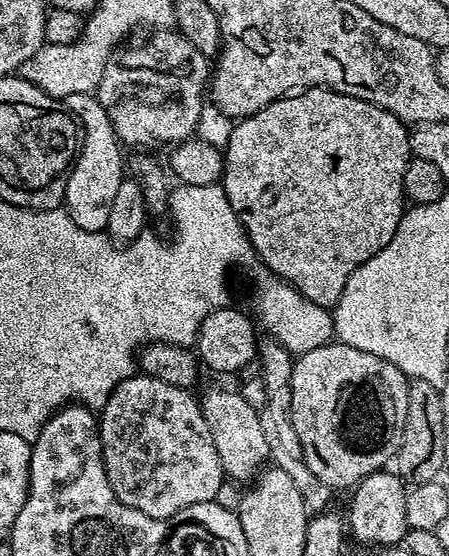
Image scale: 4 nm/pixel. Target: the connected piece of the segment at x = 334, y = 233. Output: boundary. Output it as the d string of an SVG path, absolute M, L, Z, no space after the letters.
M305 88L299 92L293 92L287 98L280 98L276 102L266 104L266 108L254 112L248 118L239 119L233 126L236 127L228 134L228 150L226 146L223 151L222 185L234 212L244 225L244 233L252 242L255 257L257 259L260 257L268 265L267 269L271 273L282 279L283 282L290 283L299 294L306 296L314 304L325 308L335 307L353 272L362 264L366 264L366 260L370 260L370 256L382 252L382 248L386 248L386 244L390 244L394 232L398 232L398 224L406 209L404 196L406 168L414 157L409 127L401 118L394 116L389 110L378 104L370 104L366 100L358 100L349 94L327 88Z

